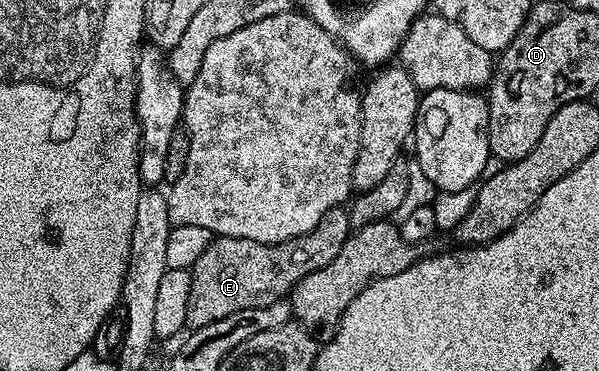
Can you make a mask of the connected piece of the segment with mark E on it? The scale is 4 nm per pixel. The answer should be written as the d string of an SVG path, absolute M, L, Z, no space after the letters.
M345 207L333 208L320 218L316 227L307 236L297 236L279 244L252 242L248 238L232 238L219 236L211 239L208 250L196 258L191 274L191 293L188 294L187 320L191 329L203 328L212 322L220 322L220 318L228 318L228 314L236 314L236 310L252 310L263 308L272 302L289 297L290 292L312 270L320 270L340 254L340 246L350 237L350 214Z

